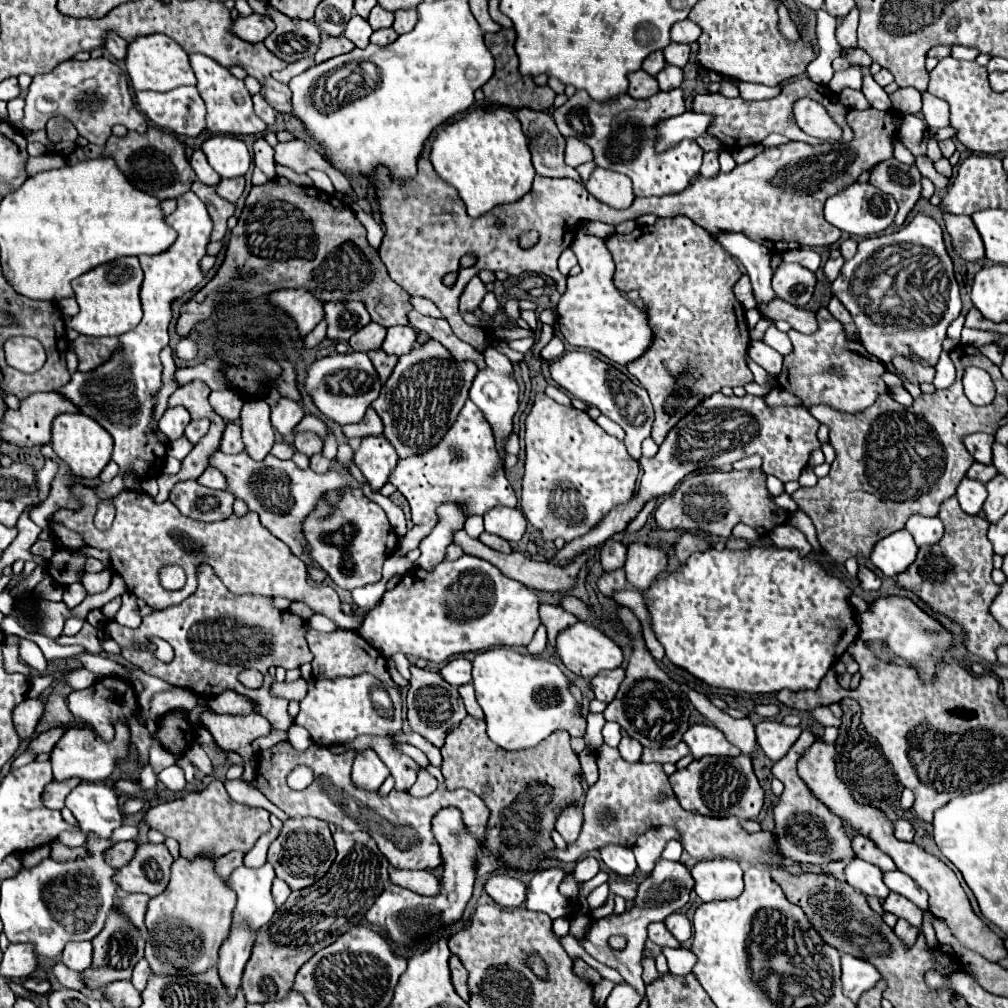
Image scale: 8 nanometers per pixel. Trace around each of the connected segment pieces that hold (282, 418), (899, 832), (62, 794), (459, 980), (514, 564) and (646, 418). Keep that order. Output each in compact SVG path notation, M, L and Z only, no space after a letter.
M281 396L275 406L271 406L271 424L281 436L291 434L303 416L305 416L303 406L285 396Z
M899 818L899 820L895 822L895 838L897 838L897 840L913 842L913 834L915 834L915 830L913 830L913 824L911 824L909 820Z
M69 778L65 782L49 782L45 786L45 792L43 792L43 804L51 810L61 810L65 806L65 798L67 794L79 784L77 778Z
M451 956L449 960L449 966L451 966L451 978L453 978L453 986L457 990L457 994L467 1002L469 1000L469 986L467 986L467 970L465 966L461 964L461 960L457 956Z
M461 530L461 532L455 534L455 544L459 544L459 546L465 550L465 554L471 554L471 556L477 556L477 558L483 558L483 560L491 562L491 564L497 566L505 576L509 576L509 578L513 578L513 580L519 580L521 584L525 584L525 586L529 586L529 588L535 588L535 590L547 590L547 592L563 592L563 590L573 588L573 586L575 586L575 578L577 578L577 570L585 564L585 560L587 560L589 556L593 556L593 554L599 550L599 548L595 548L595 550L591 550L587 556L585 556L585 554L579 556L579 558L577 558L575 562L571 562L569 566L559 568L559 566L553 566L553 564L549 564L549 562L527 560L527 558L525 558L523 554L519 554L519 552L501 554L501 552L497 552L497 550L491 550L491 548L487 548L483 542L479 542L477 538L467 536L465 530Z
M573 350L573 352L567 352L559 358L555 358L549 364L549 370L551 370L551 378L561 388L565 388L571 396L583 400L587 406L597 406L601 410L601 414L605 414L607 418L617 422L625 430L627 452L635 460L641 458L641 442L651 436L651 426L655 420L653 404L651 404L645 388L633 384L623 372L619 372L617 368L605 364L603 360L599 360L593 354L583 352L583 350Z

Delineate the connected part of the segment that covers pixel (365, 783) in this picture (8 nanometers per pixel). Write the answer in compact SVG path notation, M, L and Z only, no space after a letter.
M363 750L355 756L353 782L357 786L367 790L377 790L387 776L389 776L389 770L373 750Z

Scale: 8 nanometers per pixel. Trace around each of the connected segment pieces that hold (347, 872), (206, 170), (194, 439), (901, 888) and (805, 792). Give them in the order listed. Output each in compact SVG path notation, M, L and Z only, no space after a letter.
M335 830L333 832L335 838L335 848L337 848L337 858L331 864L329 872L315 882L309 888L291 892L291 896L287 898L287 902L277 908L275 916L271 918L269 924L261 926L257 930L257 940L251 952L251 958L243 970L245 974L245 998L247 1002L257 1002L257 1004L265 1004L269 1000L281 1000L287 996L287 992L293 986L295 974L299 972L299 968L321 948L329 946L331 942L335 942L341 934L345 934L349 928L363 924L365 920L365 912L369 910L369 906L377 900L377 896L383 892L385 884L389 882L389 862L383 858L383 854L379 852L375 840L367 834L367 832L341 832Z
M195 150L195 152L193 152L193 156L191 156L191 166L193 166L197 178L199 178L203 184L207 184L207 186L217 186L217 184L219 184L221 176L217 176L217 172L213 172L213 168L209 166L209 162L207 162L207 158L205 158L205 154L203 154L201 150Z
M201 418L201 420L191 420L187 430L185 430L185 438L191 442L191 444L197 444L209 430L209 420L207 418Z
M895 870L895 872L885 872L883 880L885 880L885 884L887 884L887 888L889 888L891 892L897 892L897 894L909 898L909 900L911 900L913 904L917 904L923 912L927 910L927 892L925 892L923 888L919 888L907 874L903 874L903 872L899 872L899 870Z
M803 730L791 750L771 768L771 774L785 784L785 790L773 808L773 834L777 836L777 848L773 854L797 864L829 864L835 860L853 860L857 856L851 850L851 838L845 832L845 822L839 816L833 816L833 812L829 812L829 808L825 808L825 804L821 804L813 792L809 792L807 784L797 776L797 760L813 742L815 736L809 730Z

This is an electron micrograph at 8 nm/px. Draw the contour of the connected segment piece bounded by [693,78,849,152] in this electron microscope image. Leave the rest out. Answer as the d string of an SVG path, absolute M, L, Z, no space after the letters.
M797 78L789 84L783 86L781 94L775 96L775 98L767 98L767 100L757 100L757 102L747 102L743 98L725 98L721 94L699 94L695 96L693 100L693 110L695 112L705 112L705 114L713 114L715 116L715 122L713 126L707 130L709 134L715 134L721 144L723 144L723 150L727 152L735 152L743 146L749 146L749 144L759 144L763 138L767 138L769 134L777 132L777 134L783 134L787 136L789 140L801 140L801 142L811 142L809 136L793 136L793 112L791 112L791 106L797 98L803 98L803 96L809 96L813 100L817 100L819 104L825 106L825 110L831 114L831 118L843 128L847 122L845 122L845 116L849 112L849 108L845 108L839 98L827 88L827 86L821 86L821 84L813 84L811 80L807 78Z

